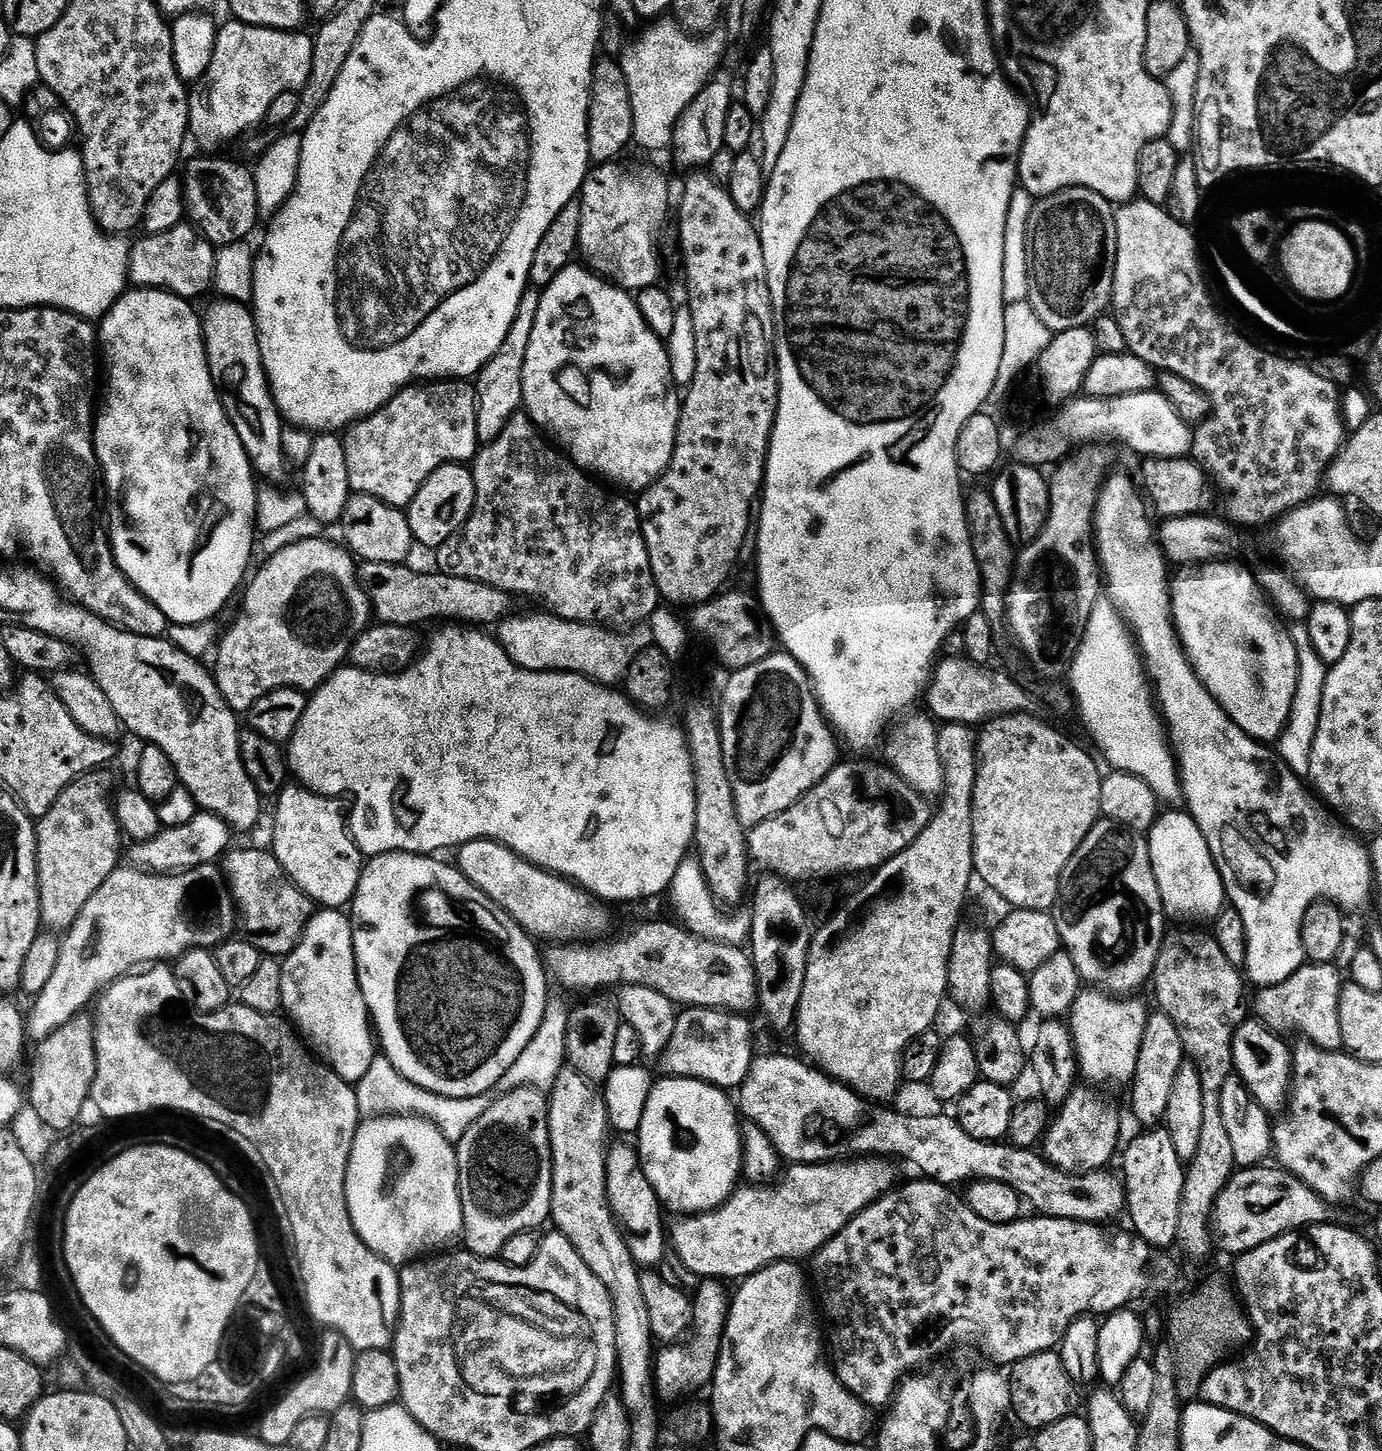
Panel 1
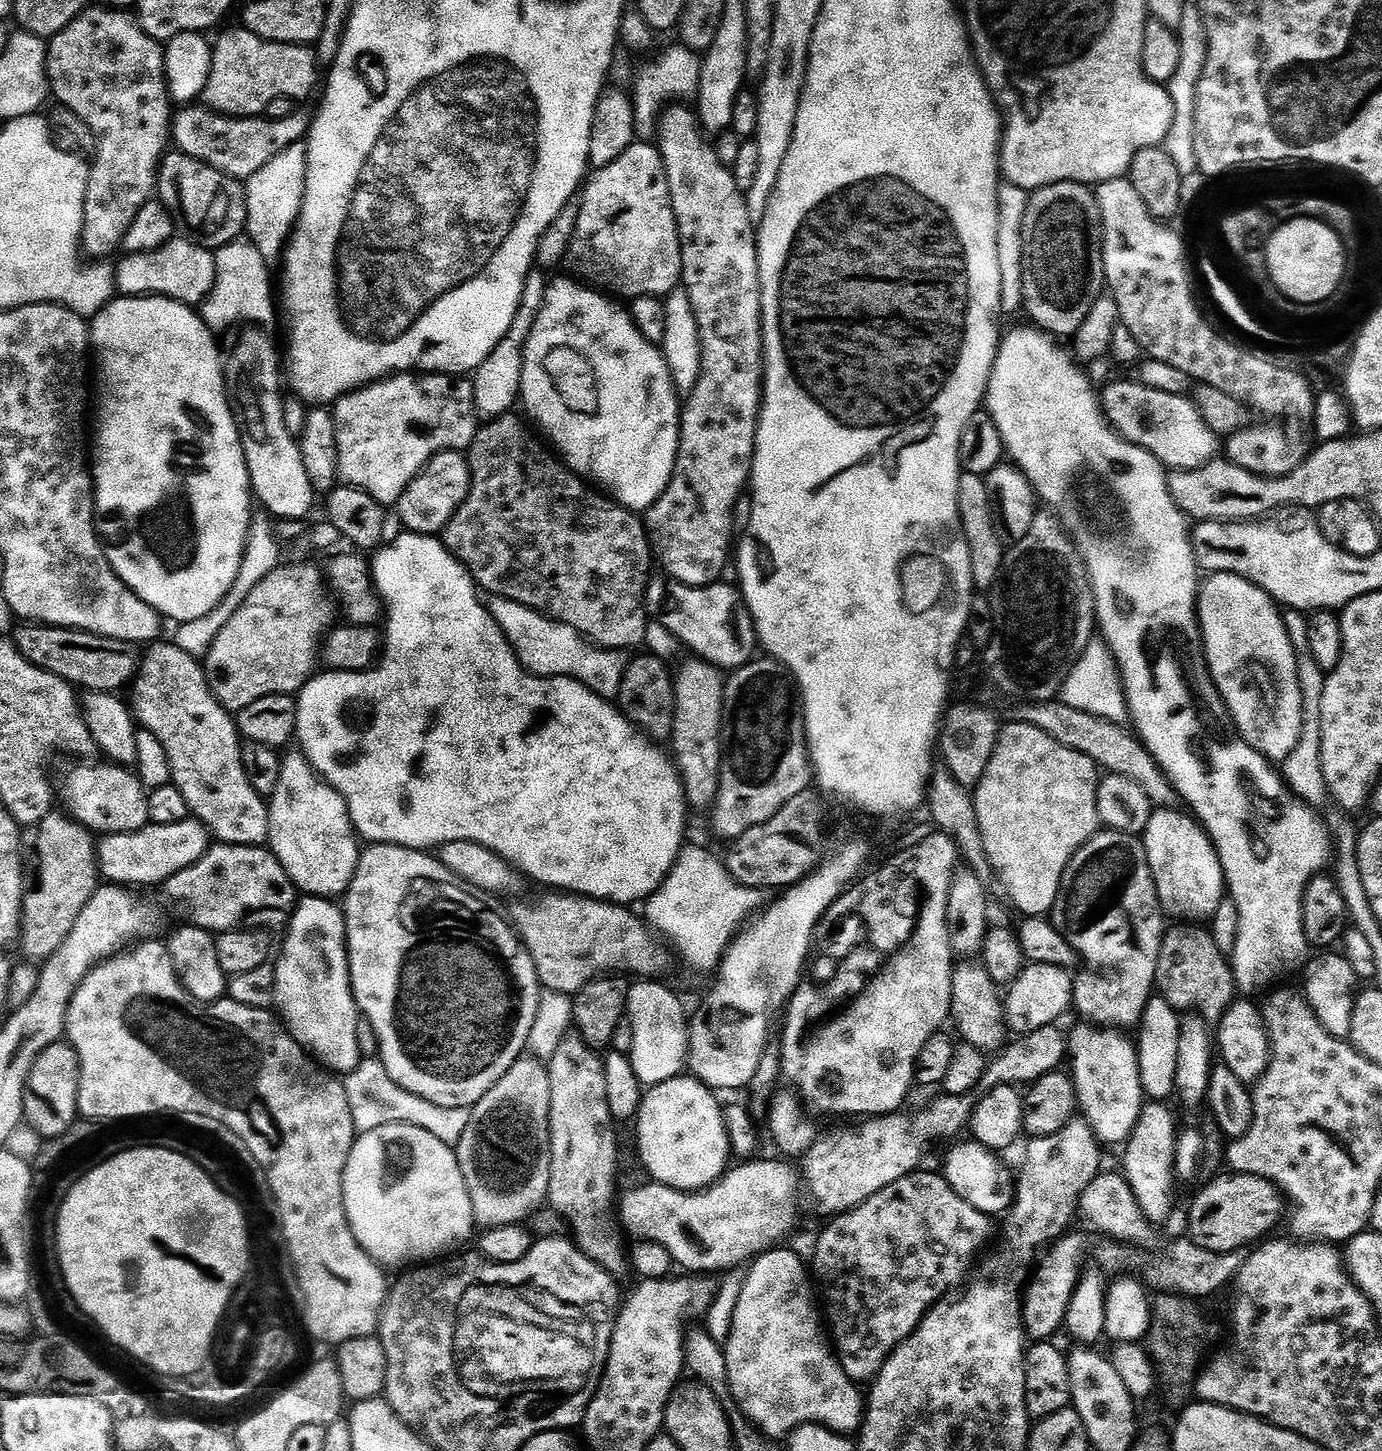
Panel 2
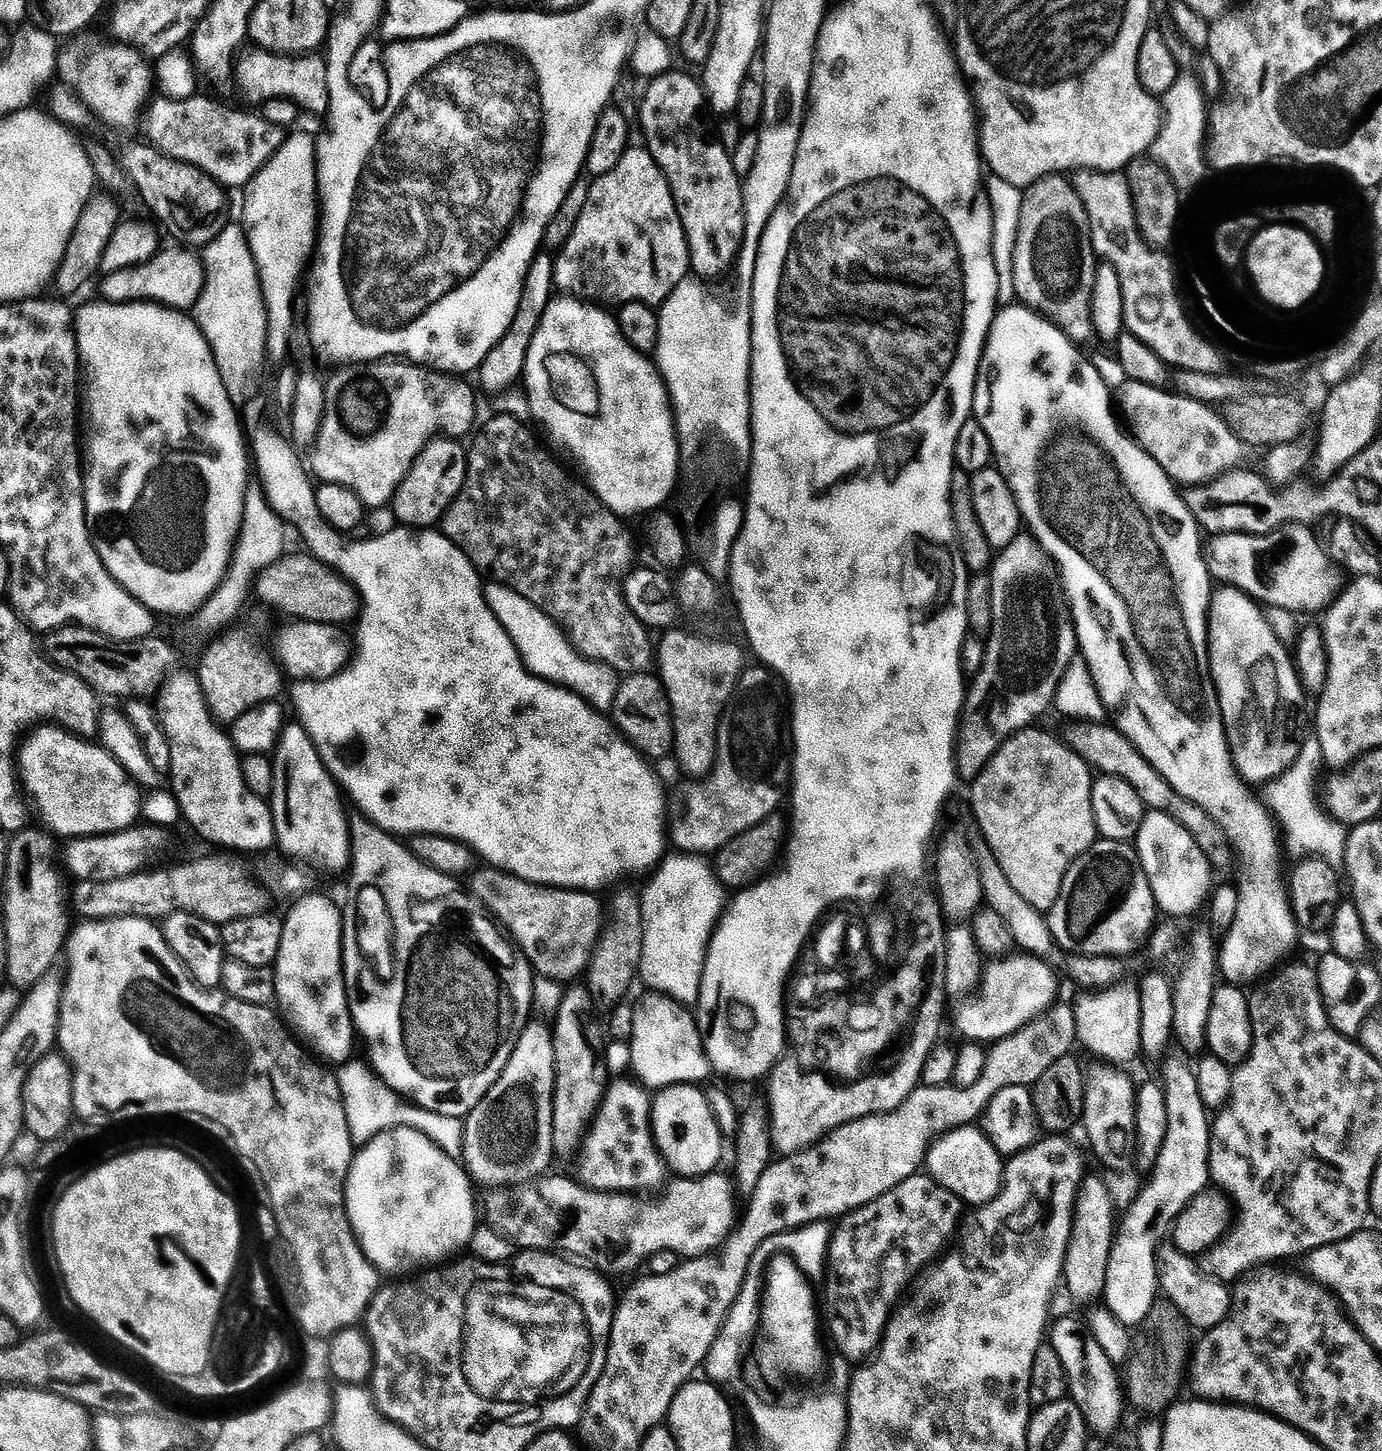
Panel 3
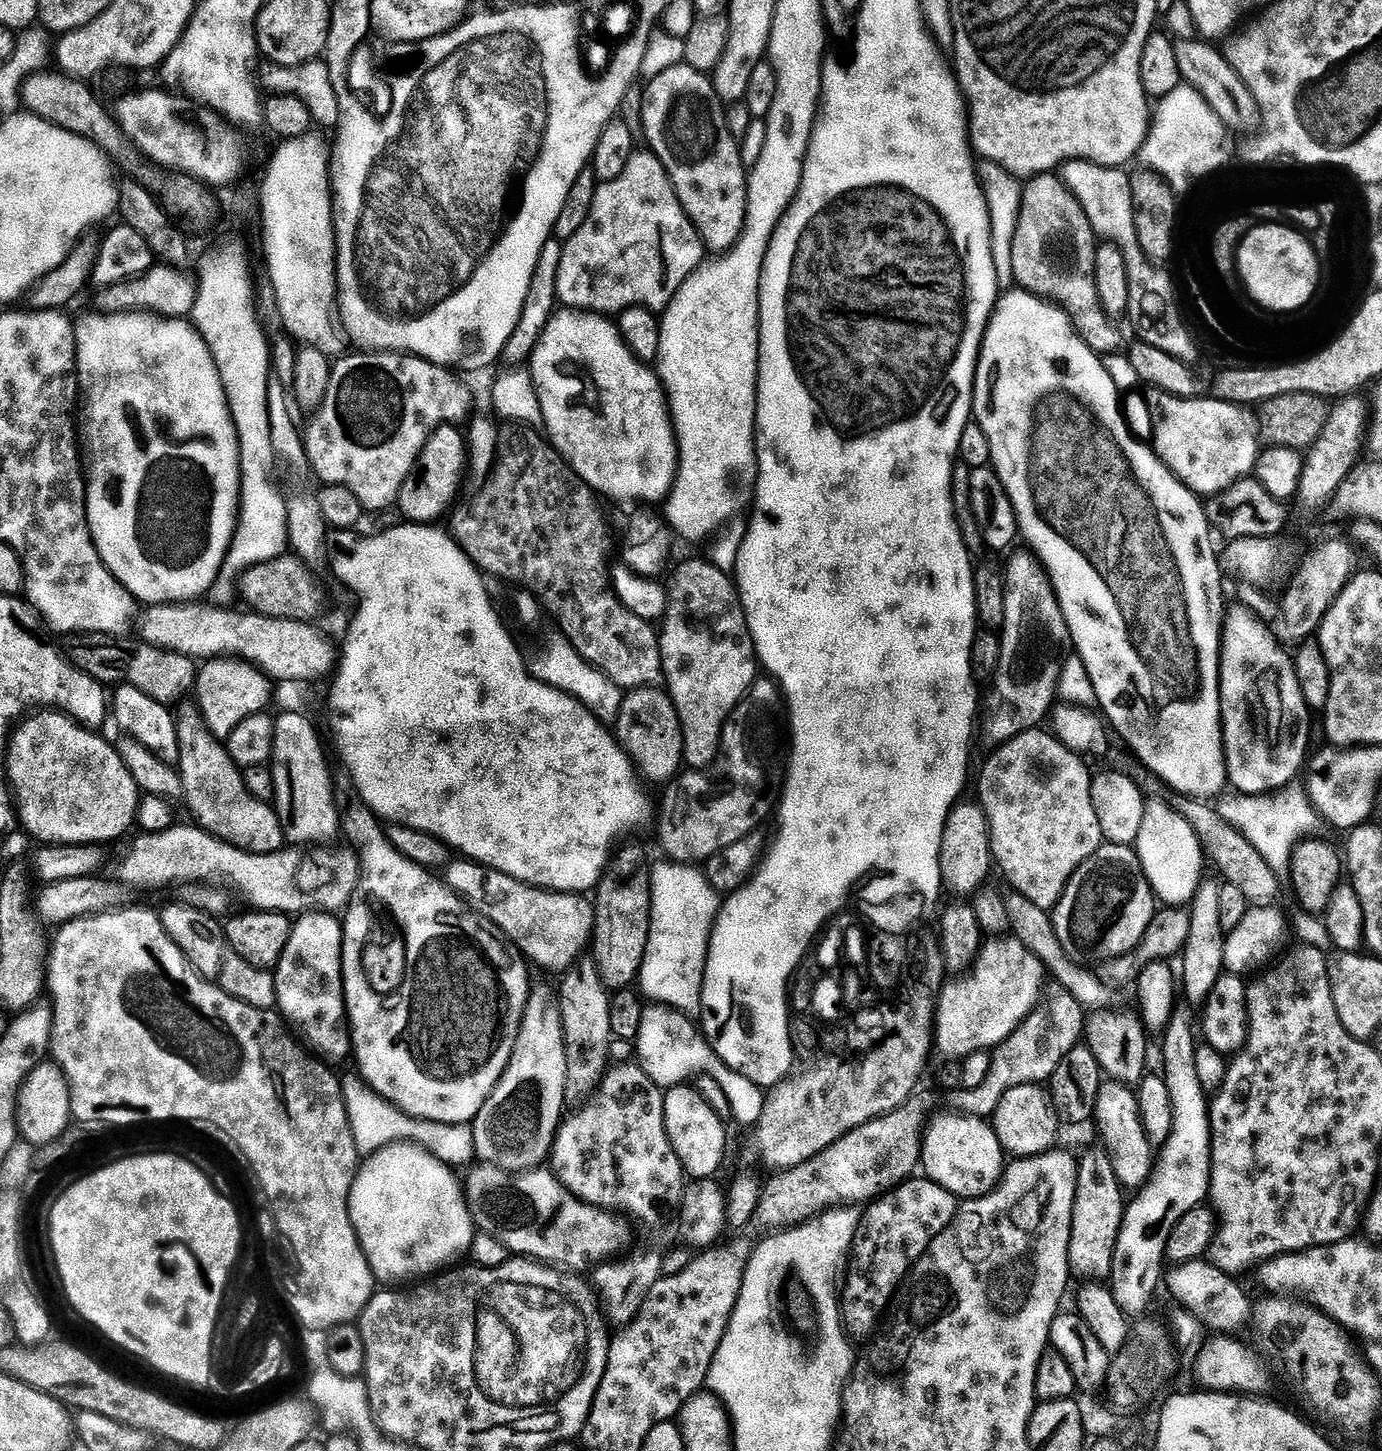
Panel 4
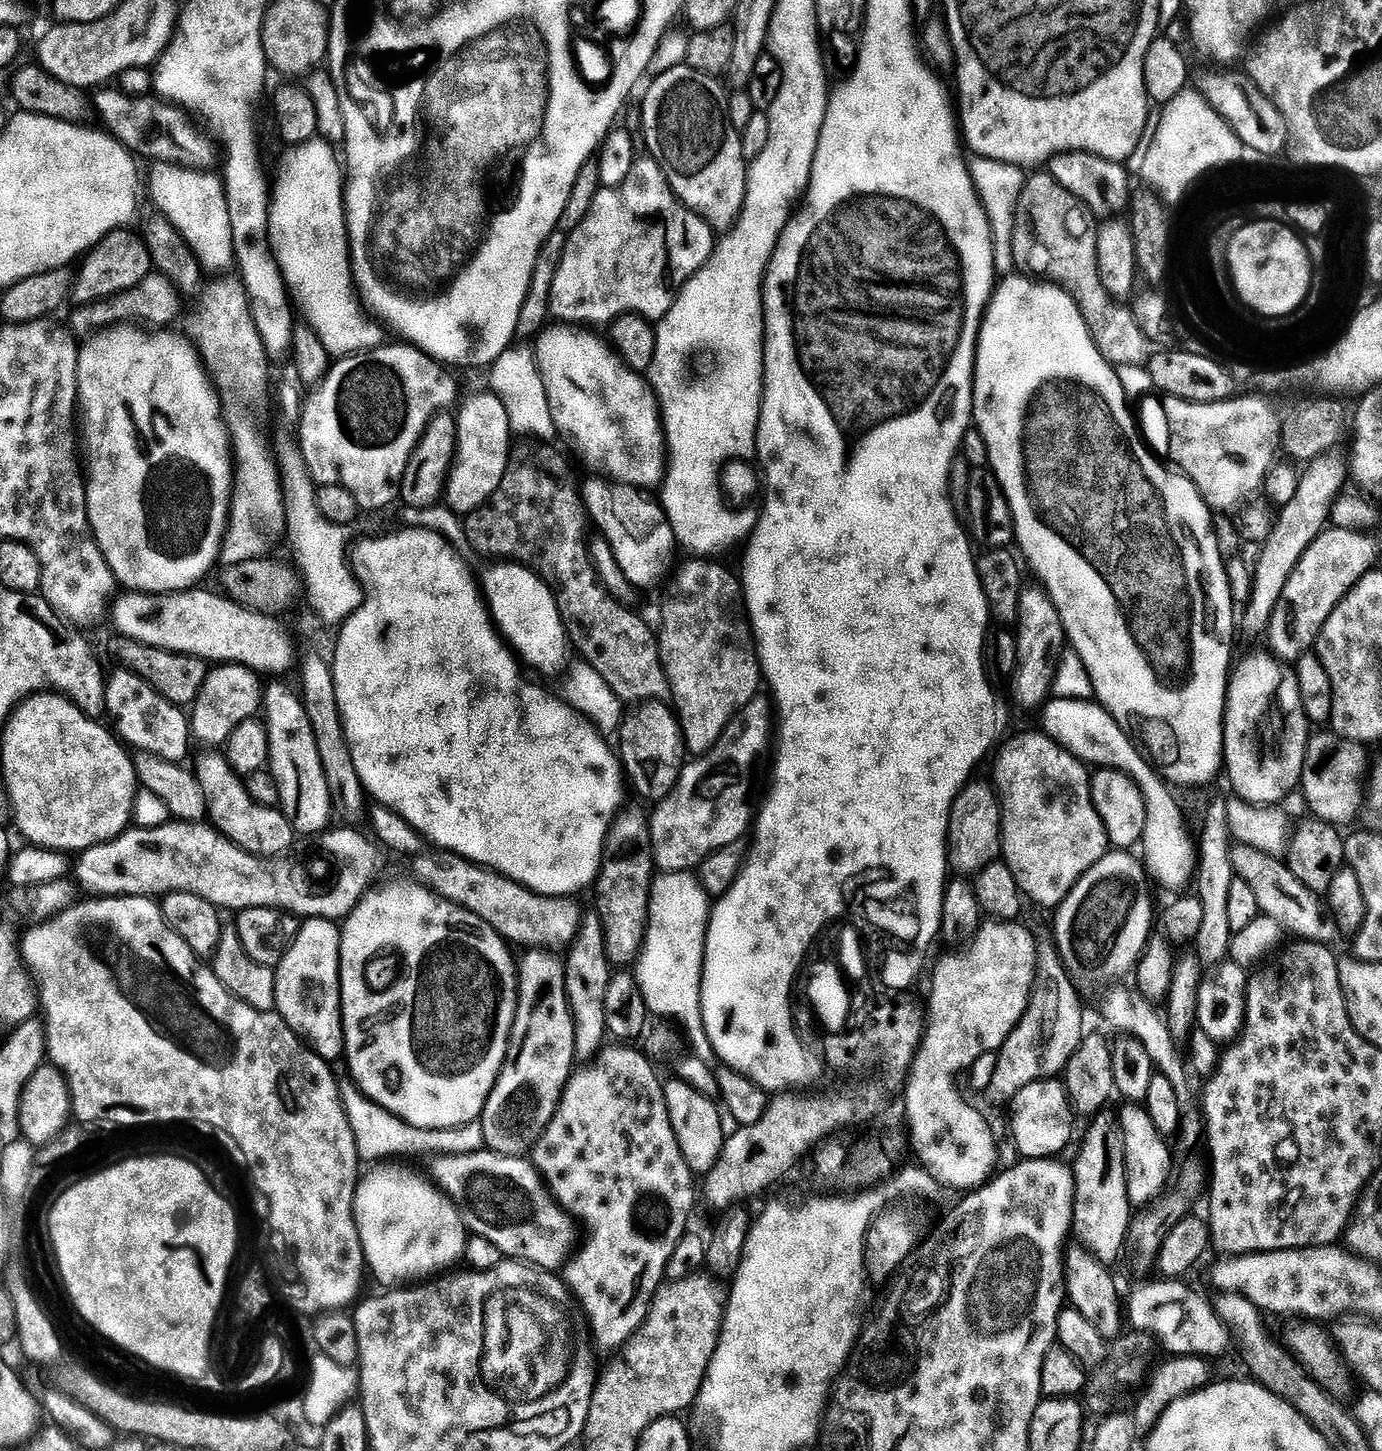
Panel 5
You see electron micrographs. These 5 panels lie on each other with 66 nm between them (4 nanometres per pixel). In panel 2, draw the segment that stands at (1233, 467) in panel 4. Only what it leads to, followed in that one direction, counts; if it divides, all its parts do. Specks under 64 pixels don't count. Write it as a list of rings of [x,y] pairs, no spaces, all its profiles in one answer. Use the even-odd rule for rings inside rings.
[[[1124,380],[1108,385],[1104,392],[1102,390],[1100,401],[1109,425],[1124,439],[1146,449],[1167,469],[1188,471],[1200,468],[1217,455],[1217,434],[1207,426],[1193,401],[1185,395],[1172,395],[1134,380]]]

